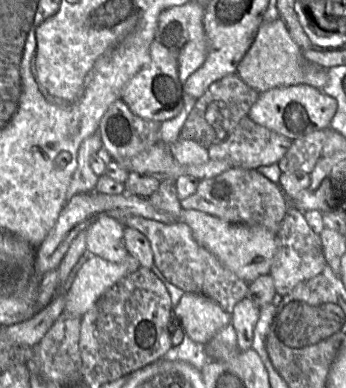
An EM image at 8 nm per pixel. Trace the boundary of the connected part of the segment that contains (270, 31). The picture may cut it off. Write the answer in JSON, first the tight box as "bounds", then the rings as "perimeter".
{"bounds":[236,18,328,93],"perimeter":[[[280,18],[272,22],[262,22],[251,47],[239,62],[236,74],[259,93],[273,88],[299,84],[323,89],[328,82],[327,69],[309,62],[304,57],[301,48],[293,41]]]}

